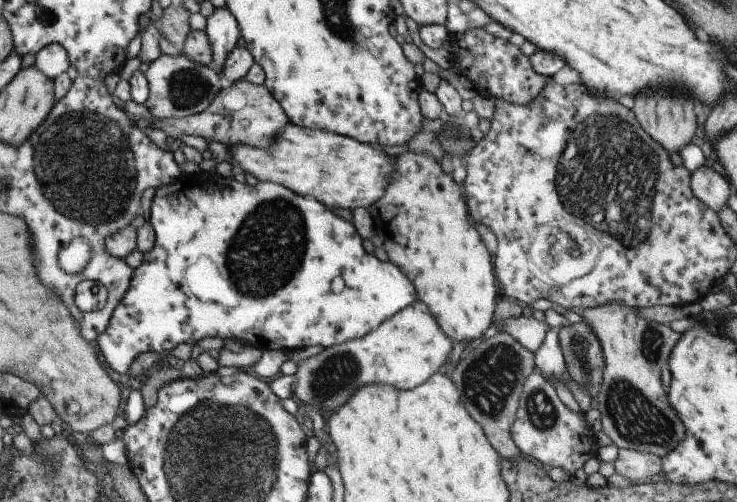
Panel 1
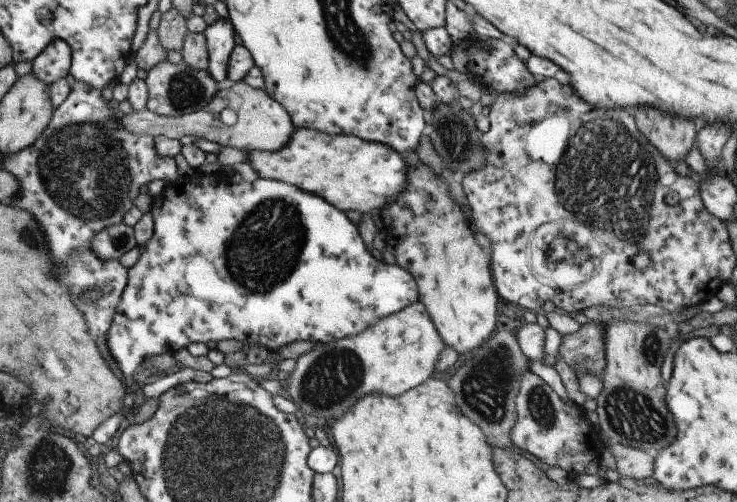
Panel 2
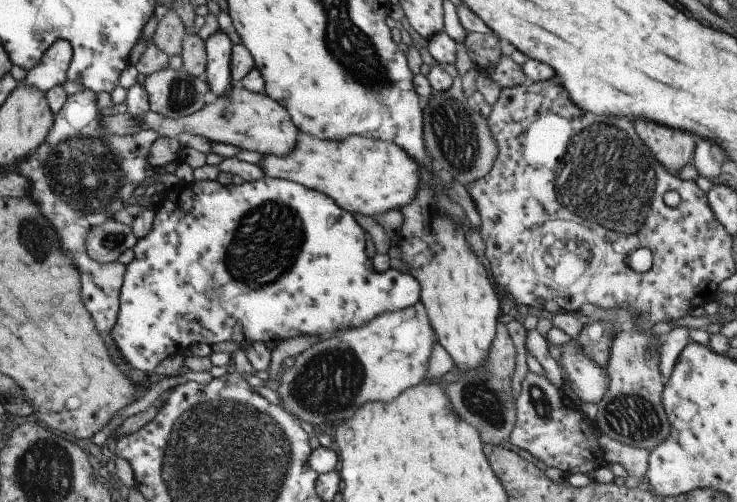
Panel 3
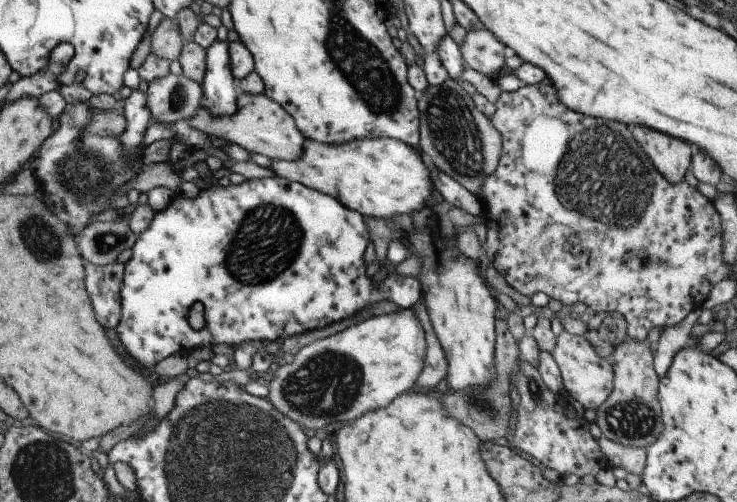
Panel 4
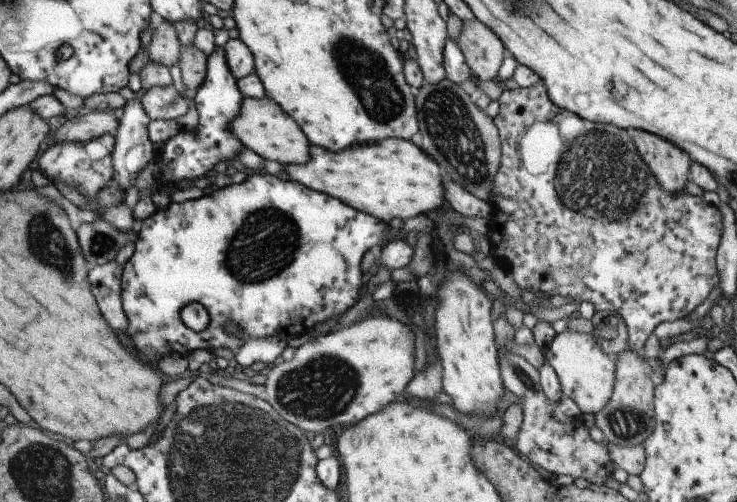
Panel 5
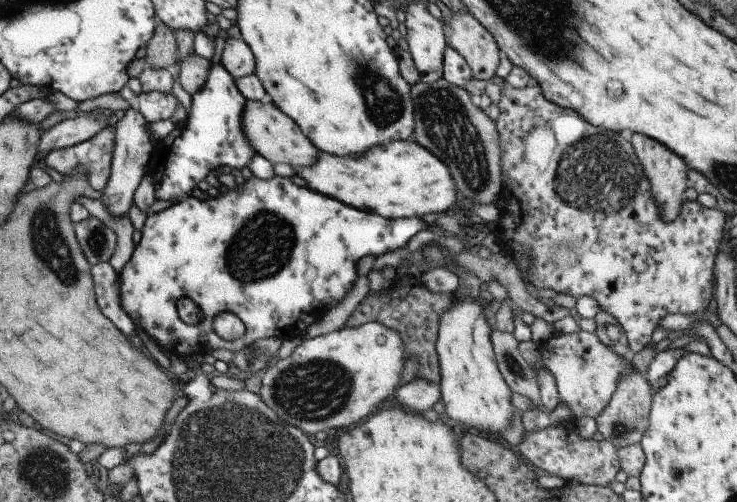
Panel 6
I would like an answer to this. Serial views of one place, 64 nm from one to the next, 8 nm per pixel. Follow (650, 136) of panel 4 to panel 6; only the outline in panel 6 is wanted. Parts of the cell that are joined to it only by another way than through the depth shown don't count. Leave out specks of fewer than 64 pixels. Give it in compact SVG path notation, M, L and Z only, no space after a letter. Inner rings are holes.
M634 134L630 142L632 142L640 164L642 164L642 170L646 172L646 178L650 180L652 200L658 204L658 208L662 212L662 220L674 220L682 208L682 202L686 200L685 190L689 184L687 179L688 166L682 162L682 158L674 156L668 148L664 148L662 144L658 144L652 138L646 138L642 134Z

